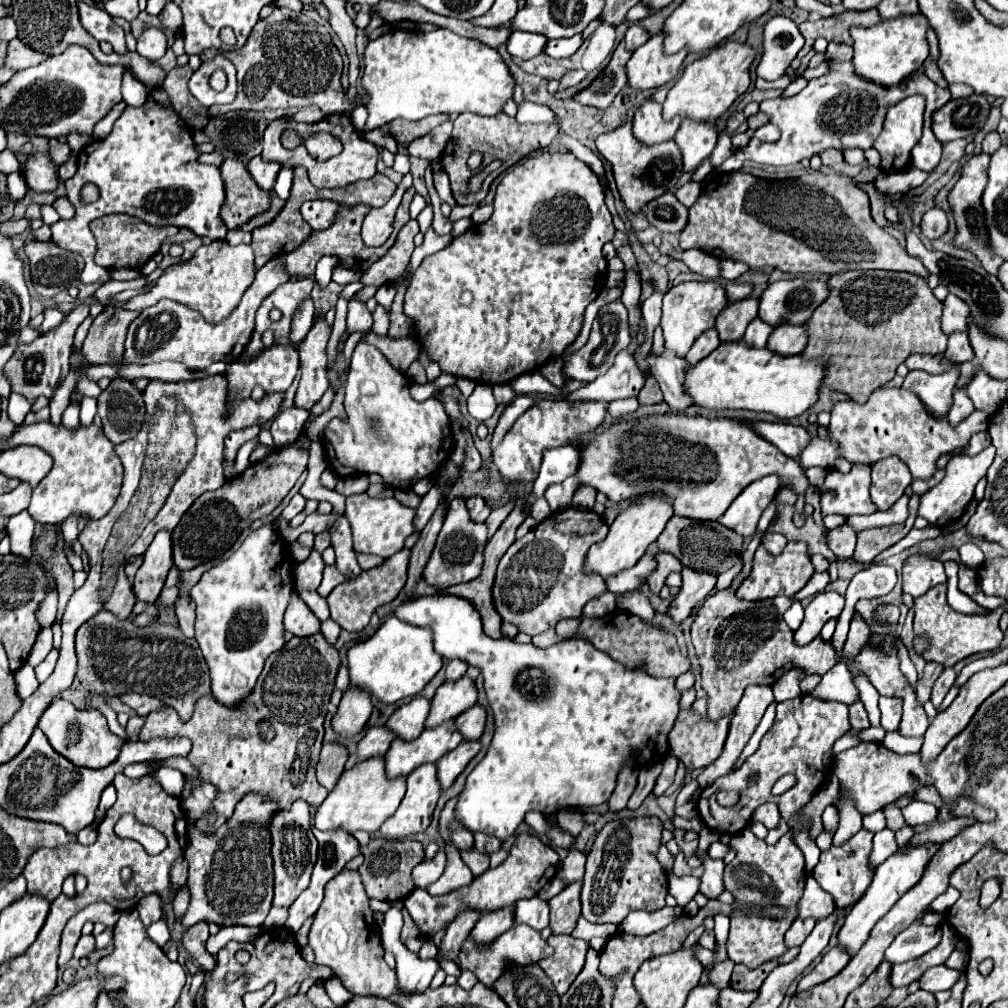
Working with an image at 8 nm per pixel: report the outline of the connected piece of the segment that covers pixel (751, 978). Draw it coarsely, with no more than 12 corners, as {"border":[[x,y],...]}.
{"border":[[798,948],[754,970],[736,964],[732,982],[738,990],[758,990],[776,966],[792,962]]}

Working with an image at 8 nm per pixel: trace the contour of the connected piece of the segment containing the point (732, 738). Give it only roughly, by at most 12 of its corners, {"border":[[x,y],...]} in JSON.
{"border":[[748,686],[722,754],[698,776],[700,788],[730,774],[774,702],[770,686]]}

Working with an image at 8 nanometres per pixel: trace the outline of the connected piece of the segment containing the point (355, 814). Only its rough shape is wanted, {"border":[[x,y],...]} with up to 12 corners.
{"border":[[384,758],[344,770],[316,828],[378,832],[406,794]]}

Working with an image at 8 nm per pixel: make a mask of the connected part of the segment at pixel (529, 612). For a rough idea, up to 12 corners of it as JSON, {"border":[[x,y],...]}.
{"border":[[550,514],[502,556],[494,604],[536,636],[606,592],[584,572],[608,526]]}

